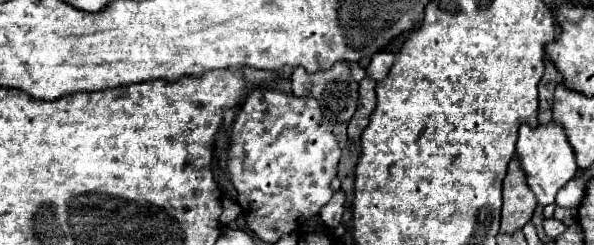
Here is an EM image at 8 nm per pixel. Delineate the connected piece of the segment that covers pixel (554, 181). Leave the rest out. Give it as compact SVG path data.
M554 119L544 125L538 125L538 127L530 127L528 123L520 125L516 155L526 173L526 181L530 185L530 189L534 191L540 205L554 203L556 193L576 175L576 169L578 169L572 147L564 133L564 127L560 123L554 123Z

